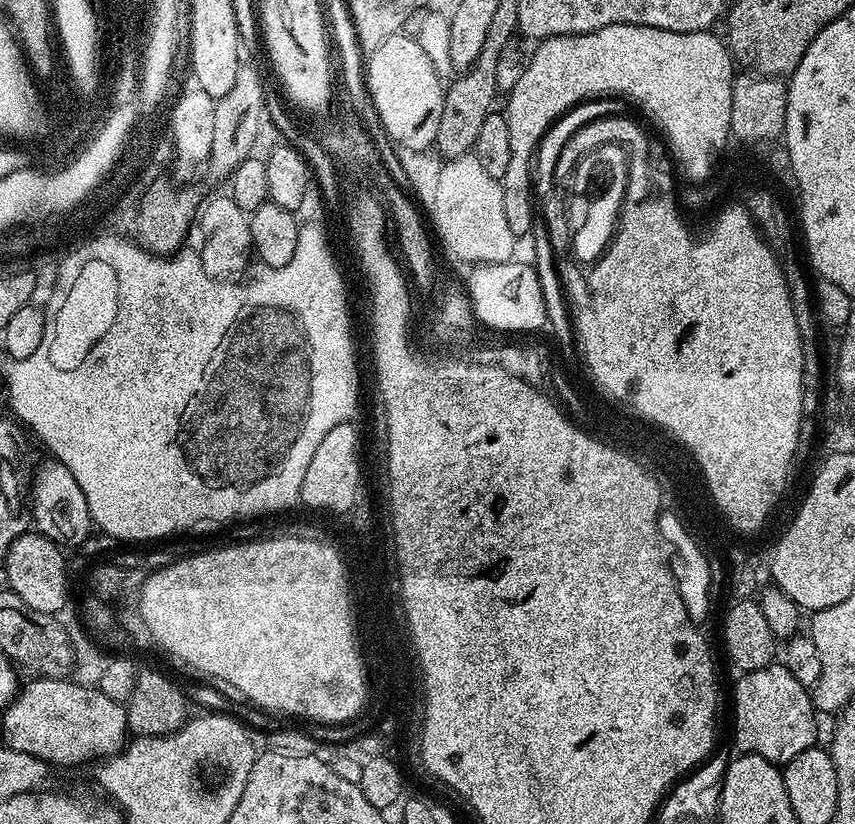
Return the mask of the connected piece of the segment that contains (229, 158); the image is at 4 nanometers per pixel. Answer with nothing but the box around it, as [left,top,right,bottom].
[210,66,266,174]

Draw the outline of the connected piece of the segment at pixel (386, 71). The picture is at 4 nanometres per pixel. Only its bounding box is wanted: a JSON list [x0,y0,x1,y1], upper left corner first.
[367,35,446,152]

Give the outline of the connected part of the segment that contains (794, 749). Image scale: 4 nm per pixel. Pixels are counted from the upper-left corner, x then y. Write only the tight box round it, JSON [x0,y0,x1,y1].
[732,662,818,766]

